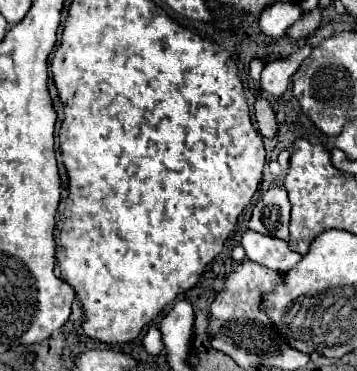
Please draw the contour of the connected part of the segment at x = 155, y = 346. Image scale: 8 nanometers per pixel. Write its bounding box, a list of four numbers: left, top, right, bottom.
[142,326,164,354]

